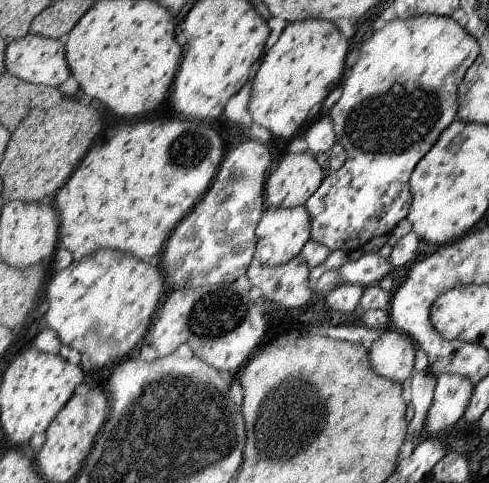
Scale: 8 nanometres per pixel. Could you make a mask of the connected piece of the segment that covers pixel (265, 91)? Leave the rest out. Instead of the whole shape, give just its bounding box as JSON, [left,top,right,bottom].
[248,18,349,139]

